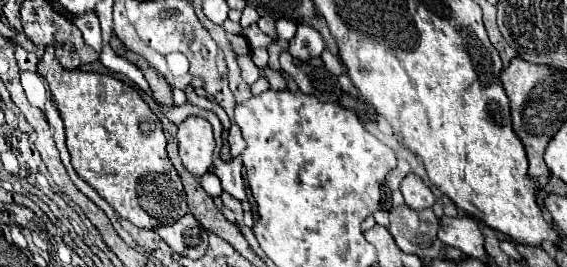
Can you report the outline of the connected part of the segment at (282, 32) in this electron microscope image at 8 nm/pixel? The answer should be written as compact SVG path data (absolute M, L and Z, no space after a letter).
M277 21L277 37L285 37L287 41L295 35L295 23L293 21Z

